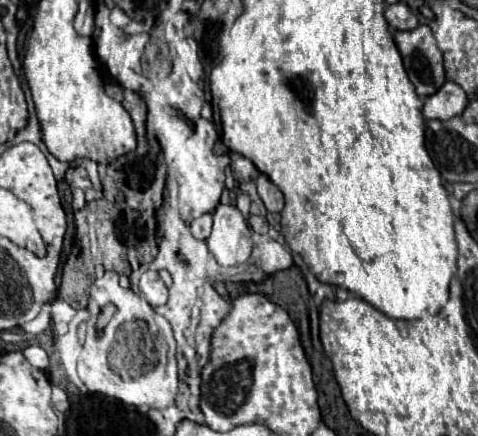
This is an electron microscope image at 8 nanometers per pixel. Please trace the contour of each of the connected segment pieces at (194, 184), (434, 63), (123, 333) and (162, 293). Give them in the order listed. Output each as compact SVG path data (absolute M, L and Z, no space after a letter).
M198 119L194 135L178 151L178 157L176 157L178 211L186 225L190 225L192 219L204 213L214 213L216 205L220 203L220 195L224 191L224 169L220 167L220 161L212 151L216 139L218 139L218 133L214 129L214 123L206 119Z
M428 25L412 31L396 31L394 41L404 61L404 69L420 97L428 97L446 83L444 59Z
M108 273L100 279L104 297L108 297L110 303L118 305L116 315L106 325L104 333L100 337L88 339L80 351L78 357L78 375L82 383L88 387L90 393L100 393L112 399L118 399L126 405L136 407L141 414L146 415L150 409L166 409L174 405L174 397L178 393L178 369L176 369L176 341L172 337L170 323L158 315L144 299L140 299L132 289L122 289L116 281L116 277L108 277Z
M146 271L140 279L140 291L152 307L160 307L168 299L168 289L156 271Z

